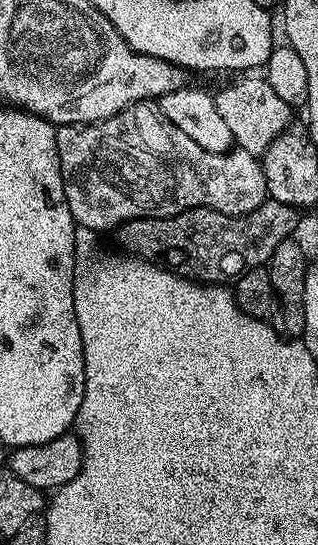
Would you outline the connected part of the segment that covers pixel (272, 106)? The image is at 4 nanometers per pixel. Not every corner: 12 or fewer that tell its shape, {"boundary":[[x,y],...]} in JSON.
{"boundary":[[262,75],[214,93],[234,144],[261,158],[291,124]]}

